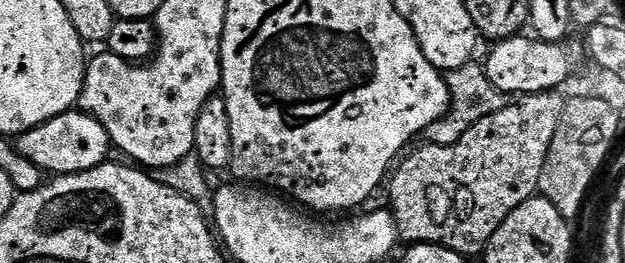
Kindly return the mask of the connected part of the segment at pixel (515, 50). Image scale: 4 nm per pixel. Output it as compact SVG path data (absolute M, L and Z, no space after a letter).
M534 36L526 37L506 38L489 47L490 55L484 59L484 65L490 83L507 96L543 94L546 90L557 91L562 88L558 86L564 85L566 81L567 85L575 73L570 54L565 50L567 47L556 42L543 42Z

